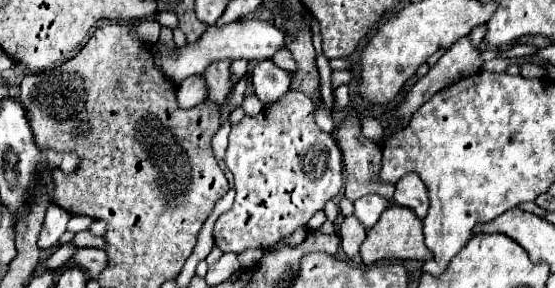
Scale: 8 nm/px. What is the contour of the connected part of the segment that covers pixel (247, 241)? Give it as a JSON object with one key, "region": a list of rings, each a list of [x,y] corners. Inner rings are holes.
{"region":[[[289,91],[273,105],[263,107],[255,117],[243,117],[233,125],[229,135],[229,149],[225,157],[227,169],[235,177],[235,203],[231,211],[223,213],[215,223],[215,245],[223,253],[241,253],[245,249],[267,249],[289,237],[297,227],[323,209],[343,189],[343,163],[337,141],[319,129],[313,119],[313,101],[301,91]]]}

